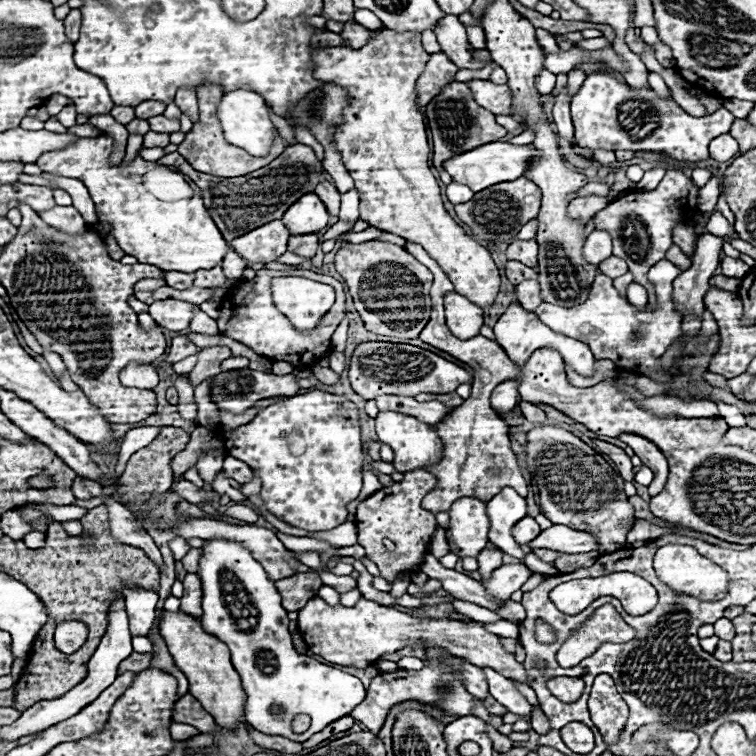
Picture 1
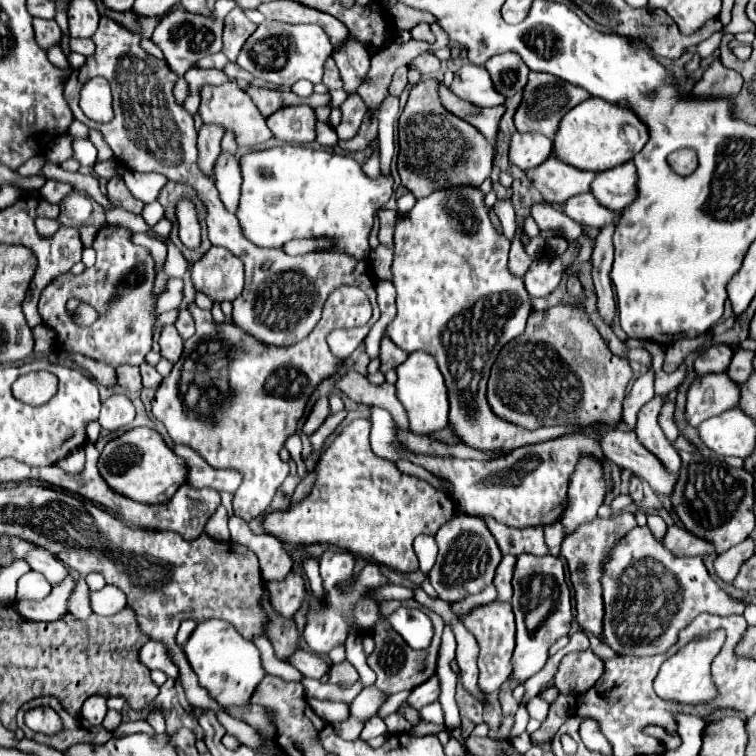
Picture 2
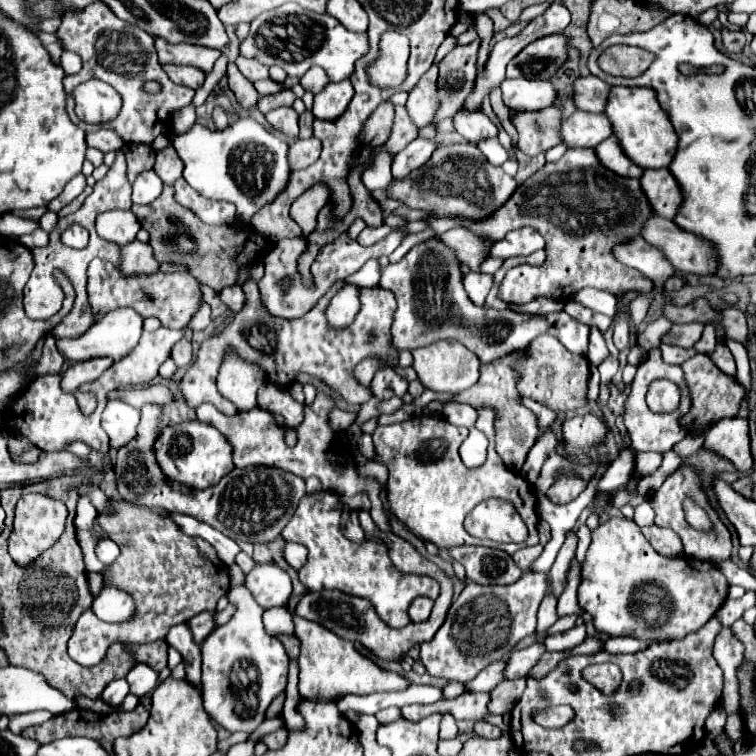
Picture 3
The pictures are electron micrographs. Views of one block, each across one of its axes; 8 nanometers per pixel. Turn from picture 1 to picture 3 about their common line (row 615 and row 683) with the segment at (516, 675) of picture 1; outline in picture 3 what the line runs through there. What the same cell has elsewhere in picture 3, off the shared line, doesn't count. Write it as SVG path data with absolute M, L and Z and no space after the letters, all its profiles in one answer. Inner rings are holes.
M294 616L296 630L294 634L302 642L302 654L300 654L300 696L310 700L334 700L340 694L372 694L372 692L394 692L404 690L408 682L394 674L380 670L374 662L366 660L362 654L356 652L352 642L346 642L338 638L334 632L326 630L324 626L318 626L316 622L304 620L300 616Z

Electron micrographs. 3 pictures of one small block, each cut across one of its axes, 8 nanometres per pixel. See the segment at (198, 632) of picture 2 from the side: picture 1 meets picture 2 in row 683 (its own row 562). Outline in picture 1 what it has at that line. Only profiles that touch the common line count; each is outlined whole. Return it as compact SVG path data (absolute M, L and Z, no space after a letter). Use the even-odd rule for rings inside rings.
M210 538L204 540L198 576L202 580L202 628L218 636L232 654L232 664L244 682L248 694L246 718L256 730L270 736L284 736L294 742L304 742L312 734L320 732L334 720L348 716L354 706L358 706L366 688L362 682L338 668L326 666L306 654L298 654L292 646L288 632L286 610L282 608L282 598L268 580L266 570L258 560L252 558L250 550L240 542ZM270 706L284 706L284 716L276 718L270 714ZM298 714L310 716L310 728L302 734L292 730L292 720Z

